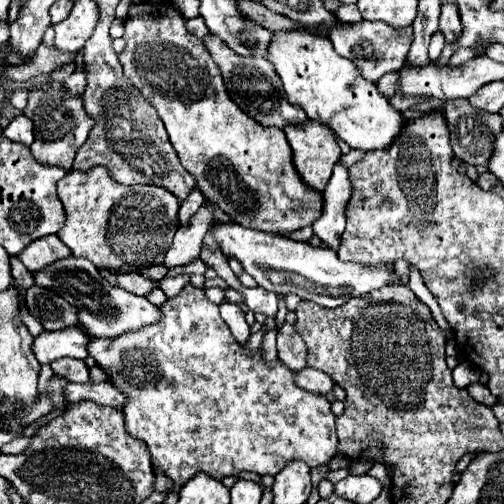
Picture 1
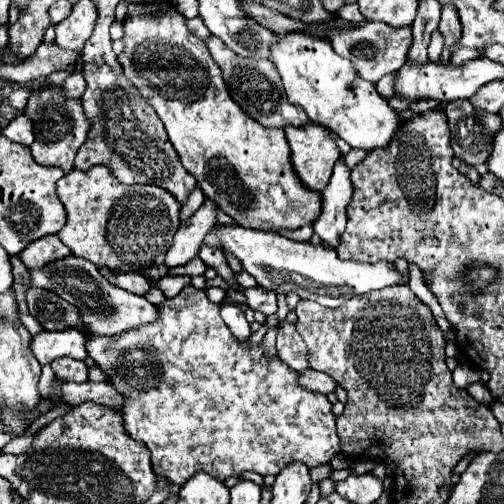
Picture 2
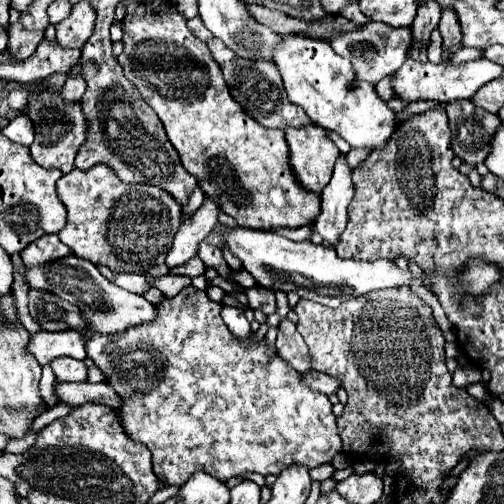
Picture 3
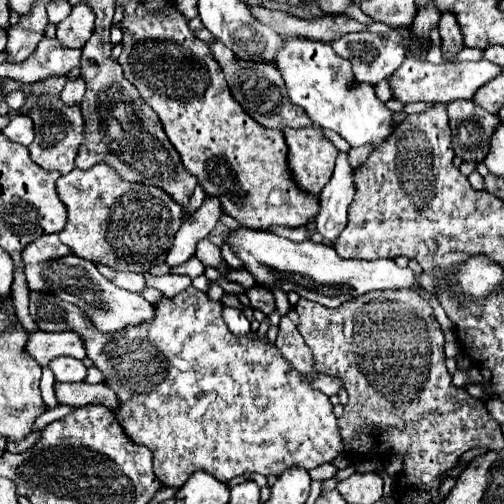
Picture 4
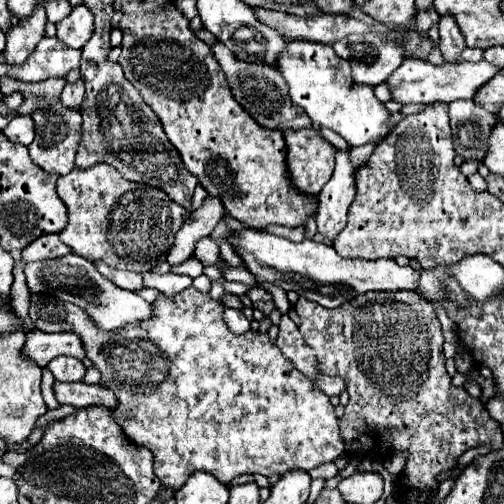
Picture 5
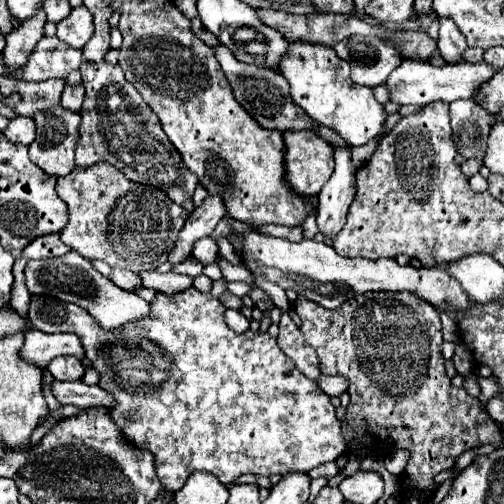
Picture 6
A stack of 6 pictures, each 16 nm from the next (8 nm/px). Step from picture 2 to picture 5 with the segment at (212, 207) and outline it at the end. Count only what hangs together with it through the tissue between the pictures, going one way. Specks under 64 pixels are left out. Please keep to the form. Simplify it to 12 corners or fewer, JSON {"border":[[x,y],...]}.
{"border":[[208,196],[176,234],[166,258],[170,266],[194,256],[196,242],[210,236],[224,216]]}

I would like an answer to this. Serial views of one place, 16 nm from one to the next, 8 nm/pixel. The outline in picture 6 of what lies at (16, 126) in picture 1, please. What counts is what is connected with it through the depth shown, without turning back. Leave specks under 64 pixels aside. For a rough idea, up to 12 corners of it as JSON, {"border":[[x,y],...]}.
{"border":[[14,116],[4,130],[10,142],[30,146],[36,128],[28,116]]}

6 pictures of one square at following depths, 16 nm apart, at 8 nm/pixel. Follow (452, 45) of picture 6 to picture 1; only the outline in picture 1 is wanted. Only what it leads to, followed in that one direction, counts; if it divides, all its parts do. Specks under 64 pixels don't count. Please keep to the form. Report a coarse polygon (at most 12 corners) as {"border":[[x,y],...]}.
{"border":[[442,4],[440,30],[446,42],[460,36],[456,4]]}

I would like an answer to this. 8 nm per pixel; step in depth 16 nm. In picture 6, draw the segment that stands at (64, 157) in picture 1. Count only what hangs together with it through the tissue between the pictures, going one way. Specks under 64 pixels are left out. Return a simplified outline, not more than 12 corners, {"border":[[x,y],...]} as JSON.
{"border":[[56,104],[36,112],[32,162],[70,174],[80,140],[80,112]]}

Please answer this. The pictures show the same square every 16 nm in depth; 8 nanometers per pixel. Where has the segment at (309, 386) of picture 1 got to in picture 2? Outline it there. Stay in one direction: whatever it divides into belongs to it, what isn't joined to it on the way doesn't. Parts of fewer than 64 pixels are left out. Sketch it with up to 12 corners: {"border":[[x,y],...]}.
{"border":[[312,370],[298,374],[298,384],[330,394],[338,386],[328,374]]}

